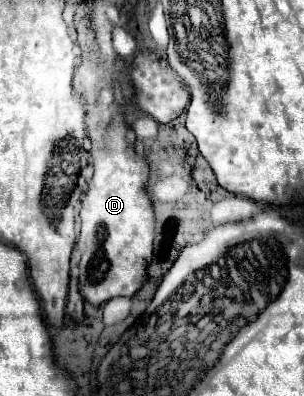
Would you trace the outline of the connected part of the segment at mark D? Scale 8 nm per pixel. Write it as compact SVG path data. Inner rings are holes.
M117 101L111 103L111 121L107 123L107 127L105 127L103 131L101 131L101 129L89 129L89 139L91 139L91 145L93 145L93 147L91 147L91 165L93 165L95 173L93 173L91 183L89 183L89 191L87 191L85 199L83 199L83 209L81 209L81 237L83 237L83 241L85 241L85 251L83 251L81 261L79 261L79 289L81 289L83 297L85 297L89 303L93 303L93 305L101 305L101 303L105 303L105 301L109 301L109 299L113 299L113 297L119 297L119 295L121 295L121 297L133 297L133 295L145 285L145 281L147 281L147 263L153 259L155 211L153 211L151 199L149 199L149 195L147 195L149 161L147 161L145 155L139 155L133 145L129 145L129 141L127 141L127 131L129 131L129 127L127 127L127 123L125 123L125 119L123 119L123 113L121 113Z

